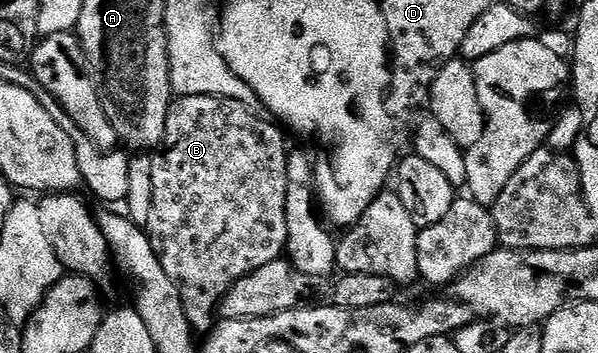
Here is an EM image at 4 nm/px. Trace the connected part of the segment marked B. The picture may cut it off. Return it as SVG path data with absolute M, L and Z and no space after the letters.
M193 95L192 97L175 97L171 103L171 110L165 123L165 135L157 156L152 163L152 205L149 211L149 219L145 224L146 232L151 239L151 245L155 249L157 259L169 275L169 279L177 287L177 291L185 306L187 322L192 330L210 331L217 324L217 310L220 301L245 275L257 271L257 267L265 267L265 263L273 263L284 256L287 247L287 224L285 223L285 195L289 187L289 175L287 174L287 158L289 148L283 138L284 130L274 120L266 116L258 117L256 110L250 105L242 105L239 101L214 97L213 95Z

